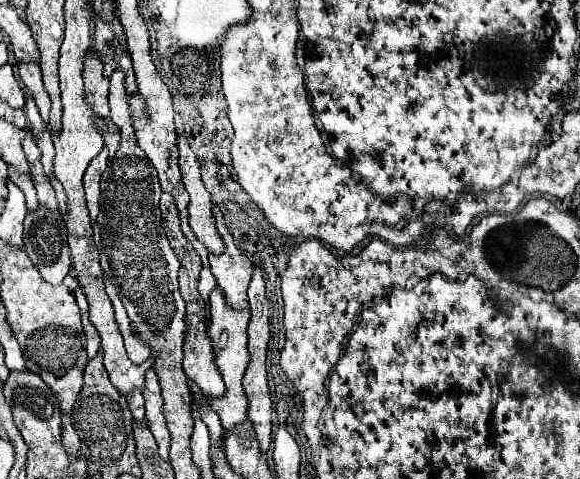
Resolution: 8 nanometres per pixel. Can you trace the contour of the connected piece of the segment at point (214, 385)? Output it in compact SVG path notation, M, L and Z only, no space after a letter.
M184 262L180 266L180 294L186 302L186 338L184 338L184 360L182 360L182 368L186 372L188 378L192 378L204 394L212 394L212 396L220 396L224 392L224 382L214 366L214 358L212 358L212 344L208 342L208 328L204 324L204 302L200 304L200 294L196 290L196 270L184 270Z

